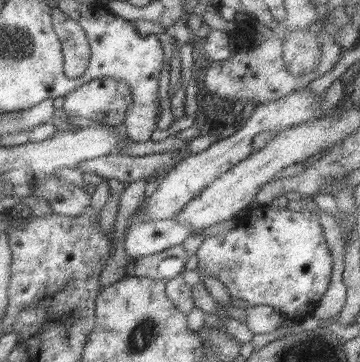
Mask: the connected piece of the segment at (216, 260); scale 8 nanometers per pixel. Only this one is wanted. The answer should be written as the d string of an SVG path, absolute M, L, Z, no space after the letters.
M253 204L238 220L236 228L228 233L210 235L200 242L195 253L199 273L218 279L226 286L229 297L247 301L248 305L269 305L284 317L297 320L299 324L309 324L318 300L328 287L332 258L324 242L324 237L316 215L309 209L291 211L287 208L270 210L268 204Z

